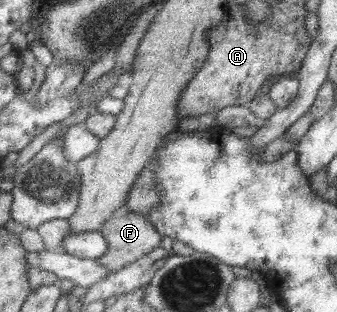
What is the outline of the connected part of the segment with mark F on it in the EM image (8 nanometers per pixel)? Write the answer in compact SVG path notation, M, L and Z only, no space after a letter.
M129 210L110 217L101 232L108 240L109 248L95 261L114 273L138 262L160 246L163 236L155 228L150 215Z

